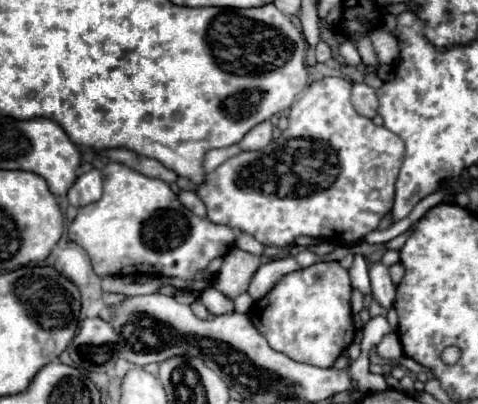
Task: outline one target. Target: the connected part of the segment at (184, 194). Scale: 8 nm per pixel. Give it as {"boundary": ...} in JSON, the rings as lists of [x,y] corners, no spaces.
{"boundary":[[[181,190],[181,192],[177,194],[177,198],[179,198],[179,202],[183,202],[183,206],[187,206],[191,212],[199,214],[201,218],[205,218],[205,206],[203,206],[201,198],[199,198],[195,192],[189,192],[189,190]]]}

